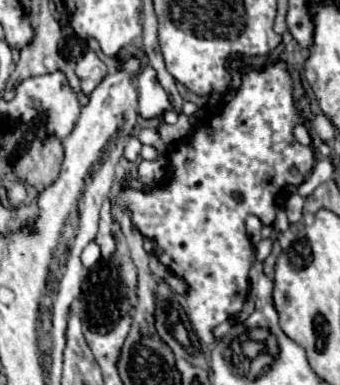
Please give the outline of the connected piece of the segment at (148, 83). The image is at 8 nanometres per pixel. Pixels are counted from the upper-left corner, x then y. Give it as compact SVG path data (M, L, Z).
M151 65L143 67L139 79L137 79L137 93L139 93L139 115L145 119L159 117L167 109L171 109L169 99L163 91L163 87L157 81L157 73Z

